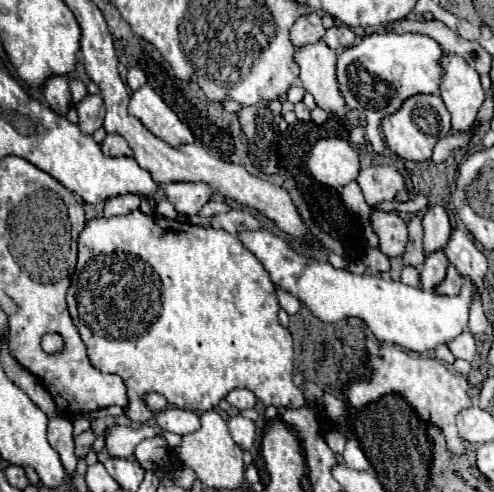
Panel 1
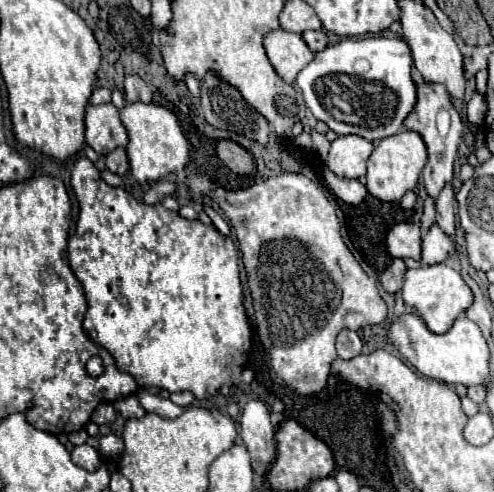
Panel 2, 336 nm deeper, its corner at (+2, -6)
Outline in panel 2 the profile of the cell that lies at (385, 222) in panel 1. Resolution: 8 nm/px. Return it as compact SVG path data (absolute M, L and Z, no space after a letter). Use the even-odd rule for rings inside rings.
M395 224L387 234L387 250L393 258L421 258L421 230L417 224Z

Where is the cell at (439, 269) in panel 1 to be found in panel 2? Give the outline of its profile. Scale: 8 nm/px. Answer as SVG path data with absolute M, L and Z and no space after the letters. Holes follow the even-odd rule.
M433 224L431 230L423 236L421 262L439 264L439 262L445 262L453 252L455 252L455 244L447 238L447 234L443 234L443 230L437 224Z

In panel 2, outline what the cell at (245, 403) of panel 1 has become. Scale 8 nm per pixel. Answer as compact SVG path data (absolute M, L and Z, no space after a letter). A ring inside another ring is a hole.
M249 400L241 410L241 438L249 450L253 470L265 474L275 460L275 430L269 420L269 408L261 400Z

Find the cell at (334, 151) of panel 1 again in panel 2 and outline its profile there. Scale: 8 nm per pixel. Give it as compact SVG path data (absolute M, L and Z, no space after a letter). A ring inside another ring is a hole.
M339 136L331 142L325 166L339 178L359 178L367 172L371 152L373 142L359 136Z

